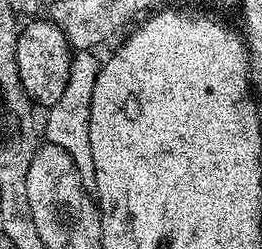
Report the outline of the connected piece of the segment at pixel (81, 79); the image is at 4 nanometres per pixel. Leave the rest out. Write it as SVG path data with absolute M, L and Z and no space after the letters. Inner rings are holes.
M94 50L75 51L69 65L69 81L65 85L65 93L61 93L52 107L46 108L47 124L41 127L46 142L57 145L73 157L77 165L77 173L81 173L81 185L92 193L97 189L97 169L93 169L93 149L89 149L89 105L93 101L93 85L97 85L101 59Z

